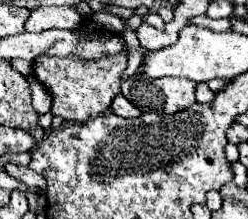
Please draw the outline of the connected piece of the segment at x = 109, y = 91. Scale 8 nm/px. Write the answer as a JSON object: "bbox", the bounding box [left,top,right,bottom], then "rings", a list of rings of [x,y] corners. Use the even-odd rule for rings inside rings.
{"bbox":[32,51,128,123],"rings":[[[124,51],[116,55],[104,55],[100,59],[82,59],[78,55],[62,59],[42,55],[34,59],[32,69],[42,87],[52,95],[50,111],[62,117],[64,121],[84,123],[88,119],[102,115],[110,107],[112,99],[120,93],[120,73],[126,69],[126,63],[128,57]]]}

